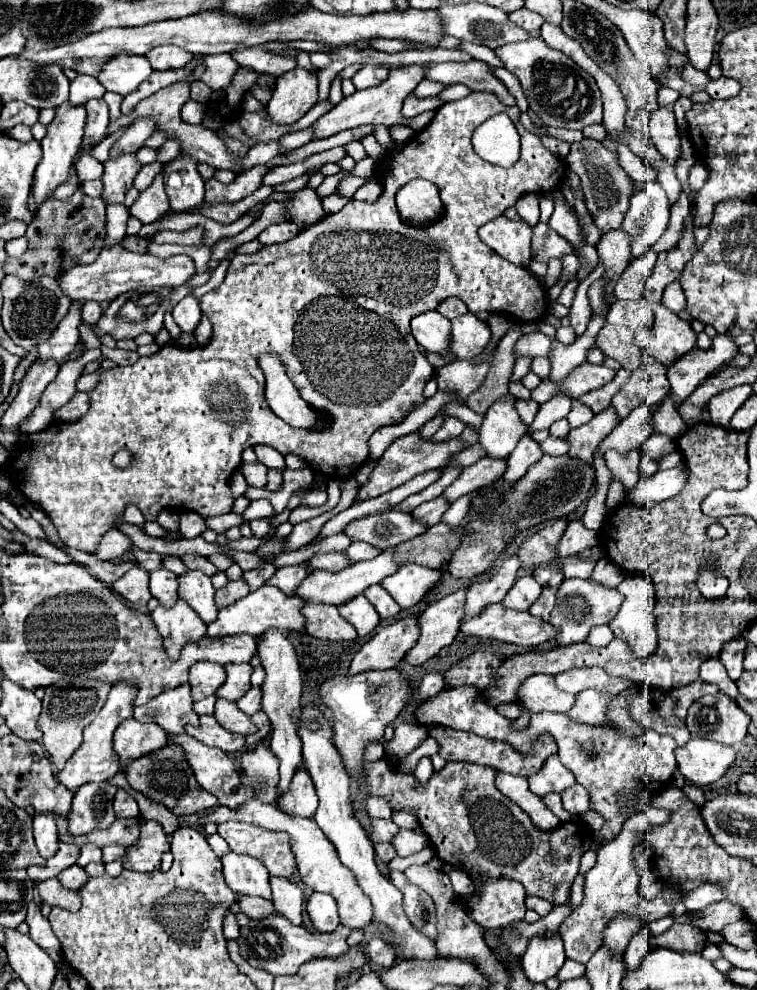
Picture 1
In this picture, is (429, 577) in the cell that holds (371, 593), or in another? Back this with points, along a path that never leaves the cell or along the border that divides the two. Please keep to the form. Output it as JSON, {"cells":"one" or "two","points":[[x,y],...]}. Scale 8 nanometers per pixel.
{"cells":"two","points":[[380,584],[390,593],[392,599],[401,607],[401,610]]}

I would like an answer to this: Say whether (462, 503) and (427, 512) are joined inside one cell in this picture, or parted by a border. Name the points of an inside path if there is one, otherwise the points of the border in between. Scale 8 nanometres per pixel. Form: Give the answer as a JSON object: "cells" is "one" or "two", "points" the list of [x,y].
{"cells":"two","points":[[442,521],[444,513],[450,508],[451,504]]}

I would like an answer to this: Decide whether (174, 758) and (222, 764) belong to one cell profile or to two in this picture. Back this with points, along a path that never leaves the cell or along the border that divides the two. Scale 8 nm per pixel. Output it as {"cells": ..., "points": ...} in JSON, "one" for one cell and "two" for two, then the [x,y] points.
{"cells":"two","points":[[169,742],[183,746],[186,759],[196,776],[196,781],[206,791],[209,791],[218,798],[218,804]]}

